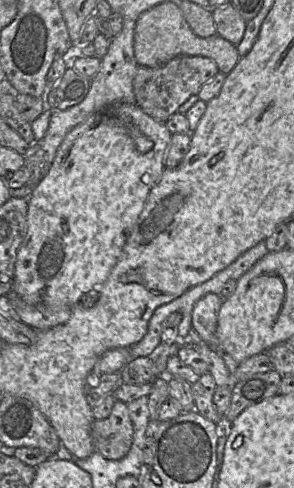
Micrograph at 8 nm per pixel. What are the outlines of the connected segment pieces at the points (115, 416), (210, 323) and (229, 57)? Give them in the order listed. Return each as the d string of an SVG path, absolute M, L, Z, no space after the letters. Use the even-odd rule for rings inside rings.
M115 400L110 415L95 420L91 428L95 451L108 460L124 458L133 443L134 427L127 404Z
M209 293L199 299L192 311L192 328L198 333L213 351L221 353L221 345L217 338L218 313L223 299Z
M166 1L154 6L140 15L135 27L134 53L139 67L150 68L161 67L173 58L182 55L203 56L214 60L219 68L219 72L225 75L228 75L234 69L241 58L237 51L237 46L218 34L208 38L198 37L188 25L179 6L171 1Z

